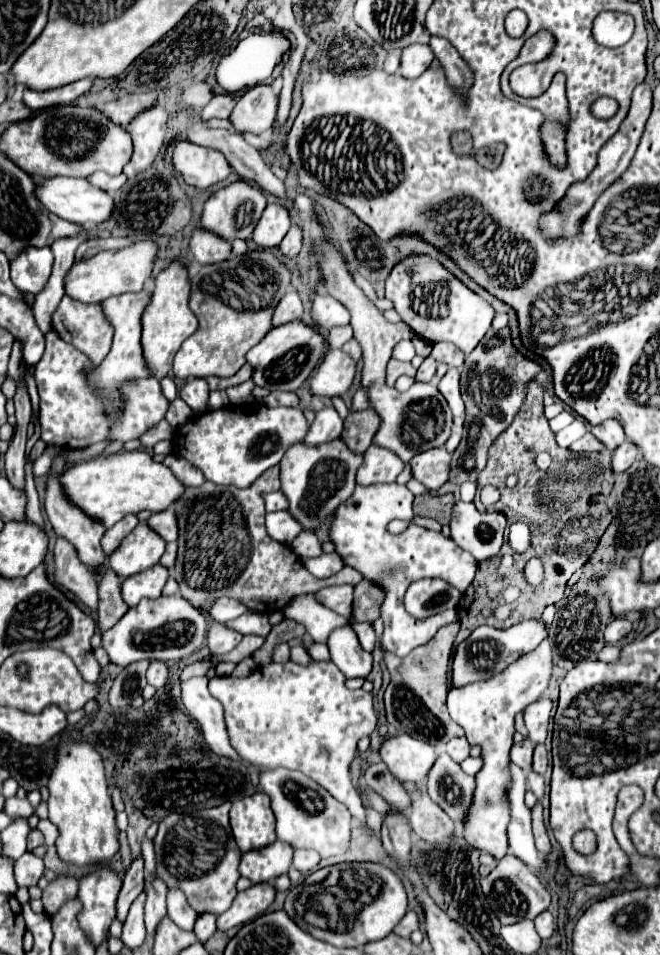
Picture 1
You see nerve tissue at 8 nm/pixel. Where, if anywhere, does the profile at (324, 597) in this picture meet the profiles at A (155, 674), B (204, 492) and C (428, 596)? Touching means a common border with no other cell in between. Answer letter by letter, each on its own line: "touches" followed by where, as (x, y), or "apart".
A: apart
B: touches (333, 585)
C: apart

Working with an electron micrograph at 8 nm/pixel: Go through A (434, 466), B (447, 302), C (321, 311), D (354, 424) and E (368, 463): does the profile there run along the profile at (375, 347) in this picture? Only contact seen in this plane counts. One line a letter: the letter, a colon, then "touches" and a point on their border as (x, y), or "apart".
A: touches (425, 450)
B: touches (408, 326)
C: touches (341, 303)
D: touches (378, 425)
E: touches (390, 450)

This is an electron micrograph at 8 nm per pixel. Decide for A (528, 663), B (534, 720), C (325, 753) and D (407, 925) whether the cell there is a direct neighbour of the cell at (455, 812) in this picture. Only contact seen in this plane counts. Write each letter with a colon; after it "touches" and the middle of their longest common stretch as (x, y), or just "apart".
A: touches (470, 803)
B: apart
C: apart
D: apart

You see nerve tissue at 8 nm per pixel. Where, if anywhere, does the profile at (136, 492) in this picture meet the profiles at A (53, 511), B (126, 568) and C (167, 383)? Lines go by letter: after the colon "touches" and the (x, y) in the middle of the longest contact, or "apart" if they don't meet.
A: touches (74, 505)
B: touches (154, 531)
C: apart

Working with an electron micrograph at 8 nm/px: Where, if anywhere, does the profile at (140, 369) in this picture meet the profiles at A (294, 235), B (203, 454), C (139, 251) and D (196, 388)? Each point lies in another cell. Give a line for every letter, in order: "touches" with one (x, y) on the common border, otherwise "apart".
A: apart
B: apart
C: touches (123, 292)
D: apart

